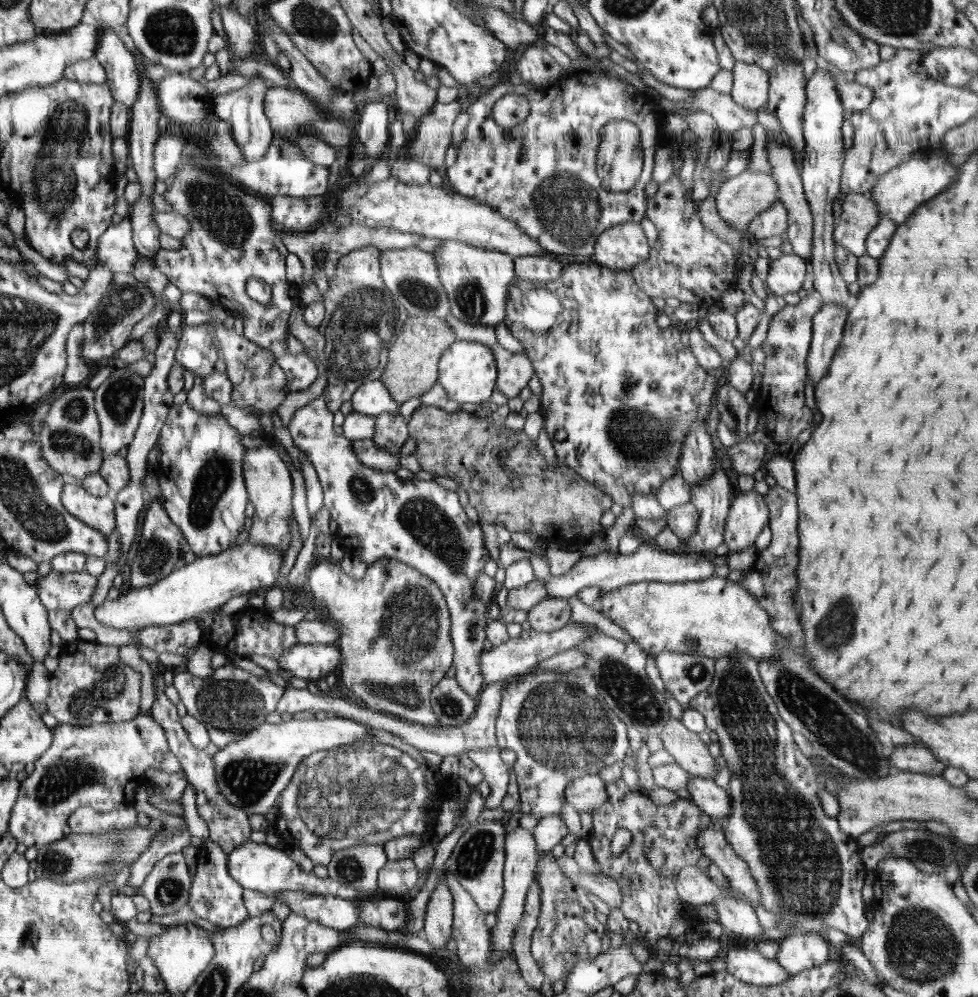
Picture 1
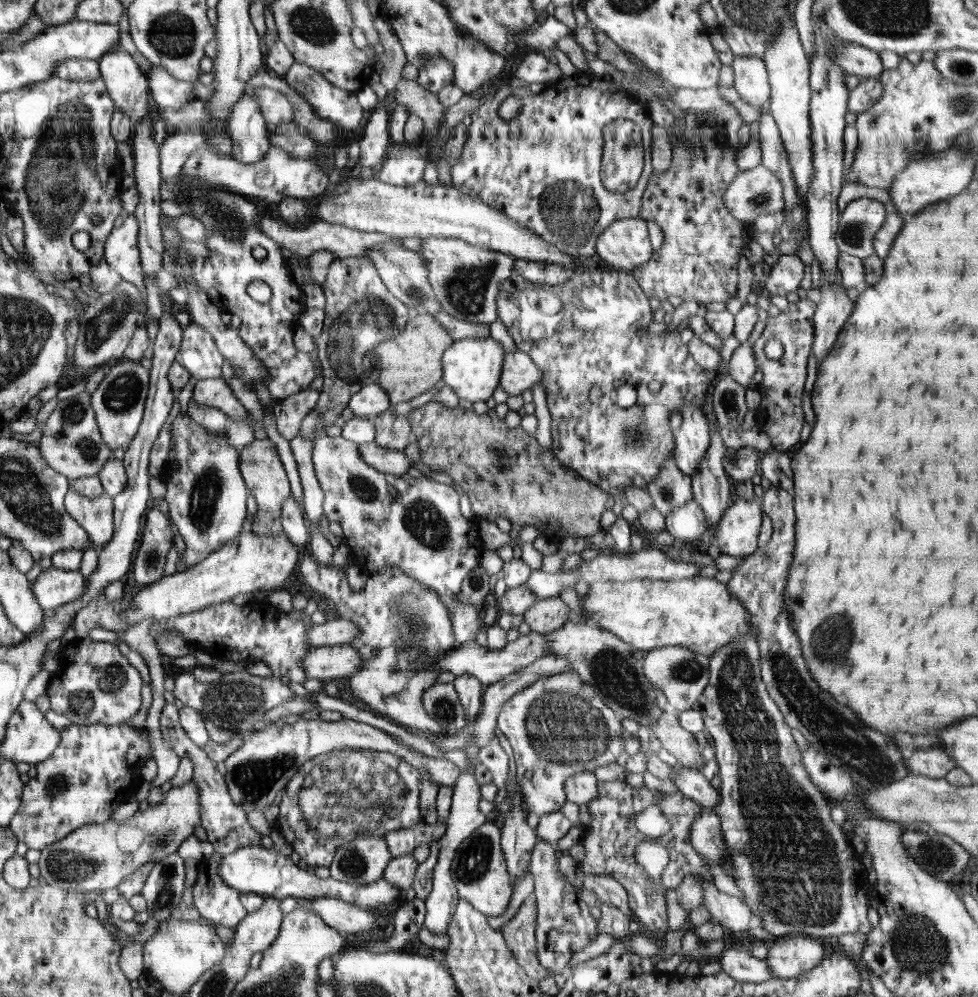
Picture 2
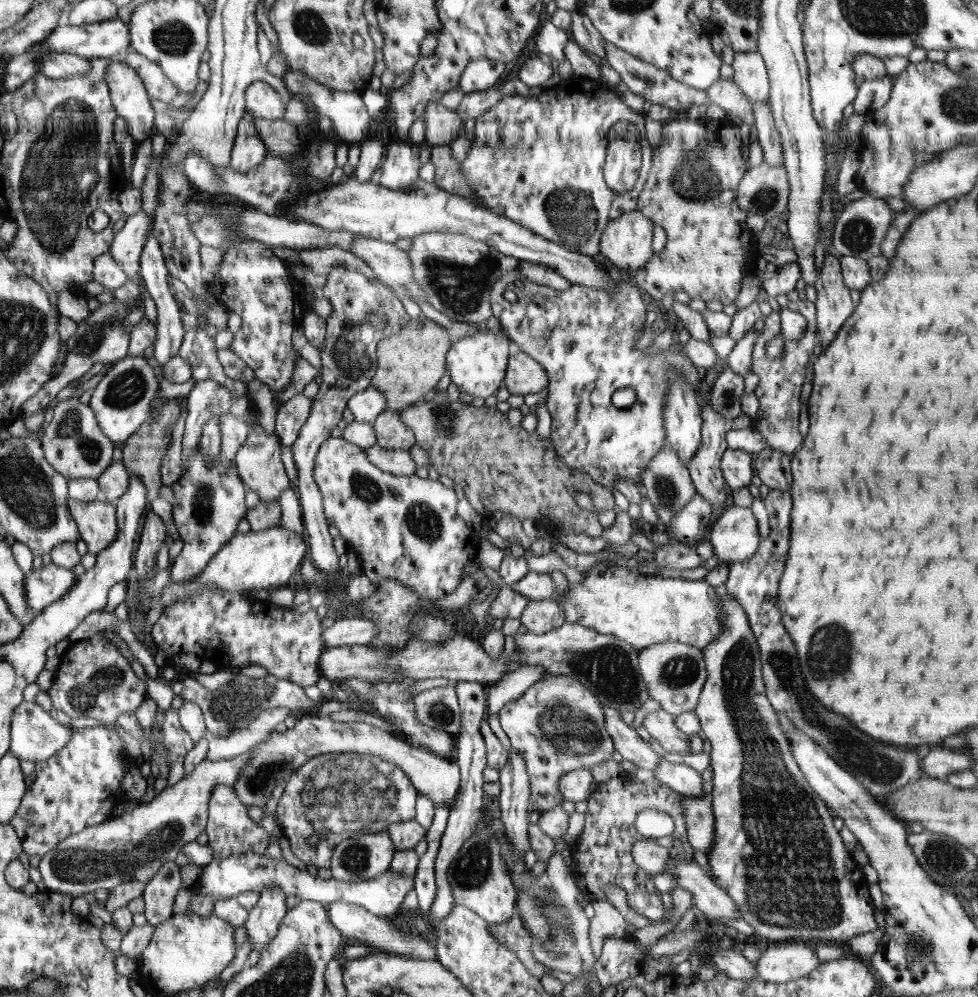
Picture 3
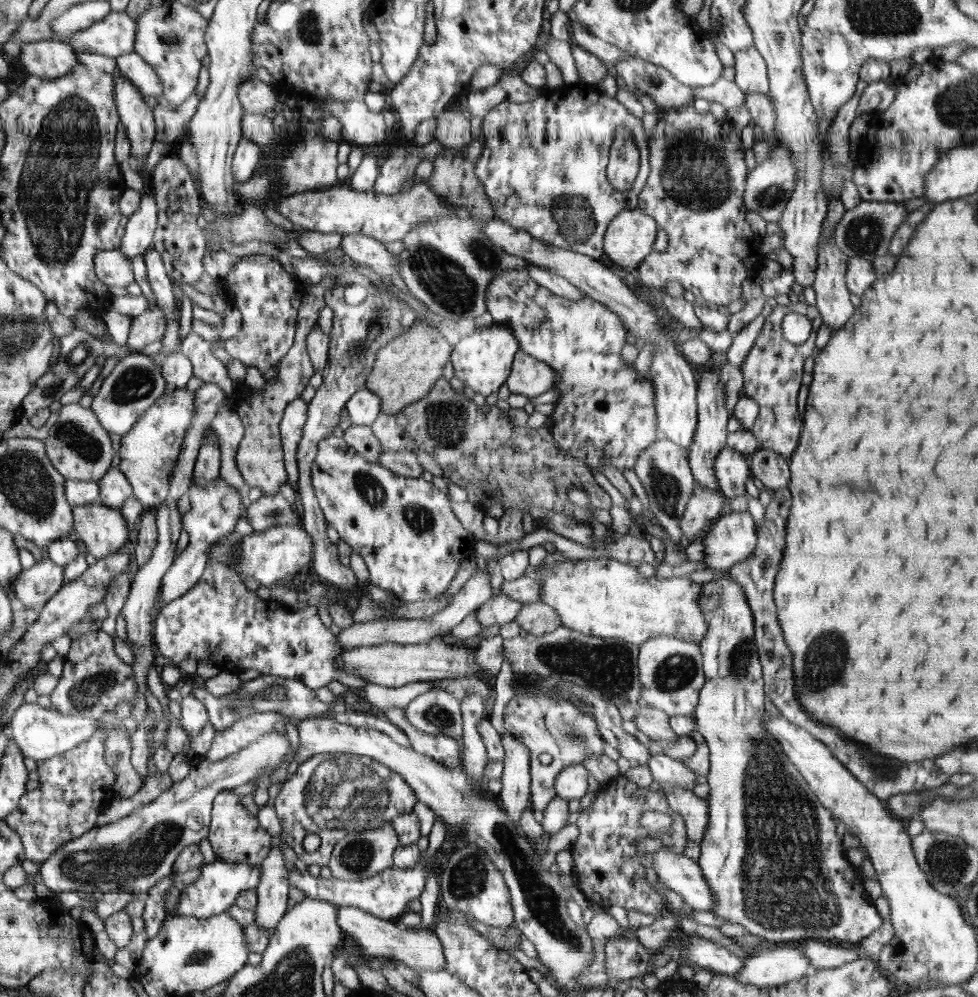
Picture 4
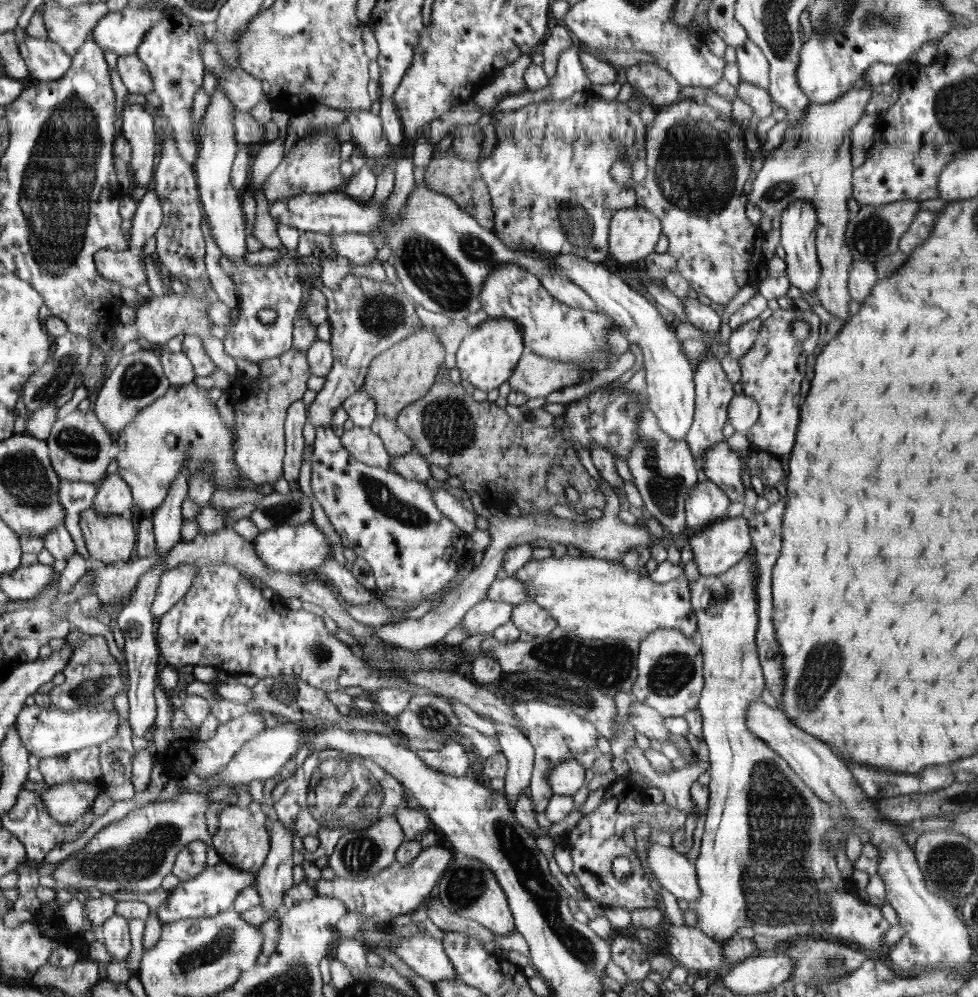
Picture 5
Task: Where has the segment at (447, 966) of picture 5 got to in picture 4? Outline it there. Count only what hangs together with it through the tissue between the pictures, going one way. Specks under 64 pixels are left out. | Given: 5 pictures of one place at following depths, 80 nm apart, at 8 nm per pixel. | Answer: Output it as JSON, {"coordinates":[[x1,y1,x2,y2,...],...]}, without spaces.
{"coordinates":[[337,905,340,928,364,953,373,957,390,958,403,962,416,972,445,970,445,958,440,939,430,930,411,930,402,924,377,918,364,907]]}

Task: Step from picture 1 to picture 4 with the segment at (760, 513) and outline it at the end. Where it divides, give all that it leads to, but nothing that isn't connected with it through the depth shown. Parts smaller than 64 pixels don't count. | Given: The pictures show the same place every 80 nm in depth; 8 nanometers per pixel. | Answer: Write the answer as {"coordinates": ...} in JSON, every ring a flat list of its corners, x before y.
{"coordinates":[[748,511,720,516,702,537,708,568,727,572,732,565,746,560,757,545,757,526]]}

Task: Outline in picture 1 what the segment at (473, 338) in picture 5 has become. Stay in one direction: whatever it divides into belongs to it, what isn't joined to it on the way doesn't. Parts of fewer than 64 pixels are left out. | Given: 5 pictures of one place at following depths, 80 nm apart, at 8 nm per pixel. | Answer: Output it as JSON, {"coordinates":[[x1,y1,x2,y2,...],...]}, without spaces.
{"coordinates":[[459,341,443,353,438,363,439,382,446,394,460,404,482,404,495,393,499,368,495,352,478,342]]}

